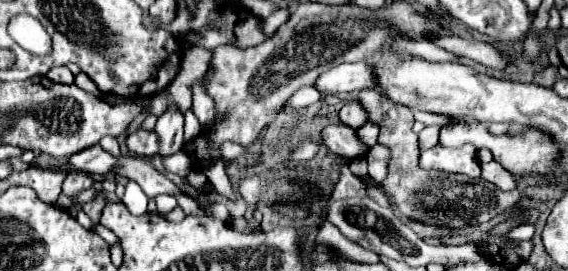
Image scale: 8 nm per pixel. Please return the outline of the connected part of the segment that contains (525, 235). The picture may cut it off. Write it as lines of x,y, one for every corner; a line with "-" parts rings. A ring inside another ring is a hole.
523,224
515,230
509,232
509,238
517,238
517,240
529,240
535,234
535,224

